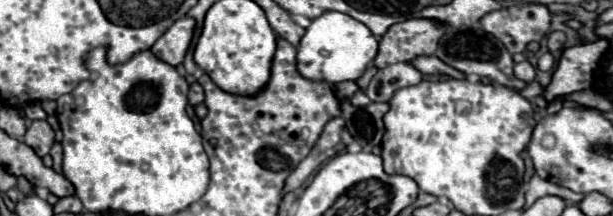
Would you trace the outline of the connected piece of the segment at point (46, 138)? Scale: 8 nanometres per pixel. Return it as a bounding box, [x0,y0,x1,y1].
[23,121,53,157]

